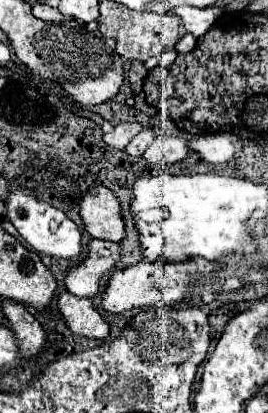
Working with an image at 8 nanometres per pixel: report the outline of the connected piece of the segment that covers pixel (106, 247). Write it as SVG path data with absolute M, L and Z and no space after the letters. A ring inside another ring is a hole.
M100 239L88 243L86 257L72 269L68 269L64 283L76 297L92 297L100 289L100 277L108 273L120 259L120 245Z

